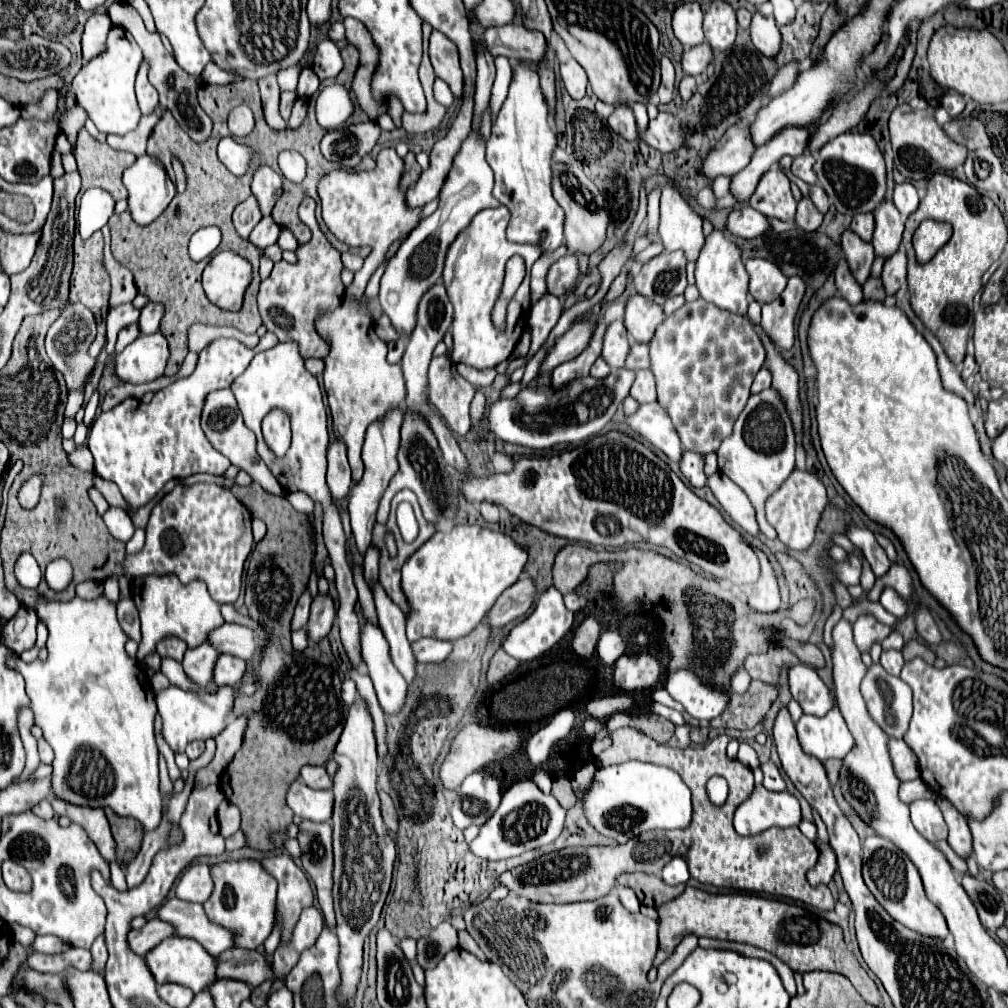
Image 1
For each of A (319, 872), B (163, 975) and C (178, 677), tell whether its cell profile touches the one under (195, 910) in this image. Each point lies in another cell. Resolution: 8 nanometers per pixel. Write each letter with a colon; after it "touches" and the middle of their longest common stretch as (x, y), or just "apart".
A: apart
B: touches (197, 943)
C: apart

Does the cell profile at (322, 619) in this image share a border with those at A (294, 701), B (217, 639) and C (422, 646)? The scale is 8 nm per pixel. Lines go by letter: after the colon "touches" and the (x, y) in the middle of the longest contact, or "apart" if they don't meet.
A: touches (319, 640)
B: apart
C: apart

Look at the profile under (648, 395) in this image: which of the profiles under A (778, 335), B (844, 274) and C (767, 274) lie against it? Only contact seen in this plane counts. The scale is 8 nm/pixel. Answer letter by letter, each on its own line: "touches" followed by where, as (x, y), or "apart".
A: apart
B: apart
C: apart

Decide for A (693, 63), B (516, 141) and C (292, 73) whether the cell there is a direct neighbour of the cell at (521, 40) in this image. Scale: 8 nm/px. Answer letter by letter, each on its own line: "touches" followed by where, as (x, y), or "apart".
A: apart
B: touches (522, 62)
C: apart

